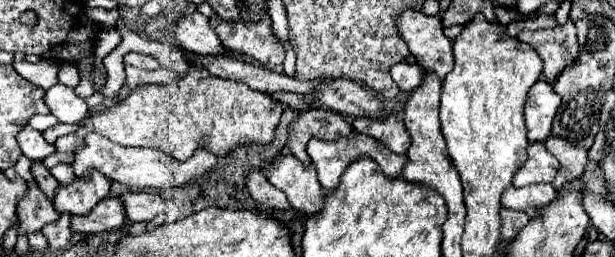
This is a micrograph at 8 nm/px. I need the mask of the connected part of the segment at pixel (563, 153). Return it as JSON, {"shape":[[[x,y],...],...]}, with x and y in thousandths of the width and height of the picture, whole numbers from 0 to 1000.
{"shape":[[[894,525],[885,564],[911,626],[911,658],[907,658],[901,704],[898,704],[901,735],[914,735],[917,712],[946,689],[946,673],[953,658],[953,626],[956,626],[953,580],[927,564],[914,533],[901,533],[901,525]]]}

